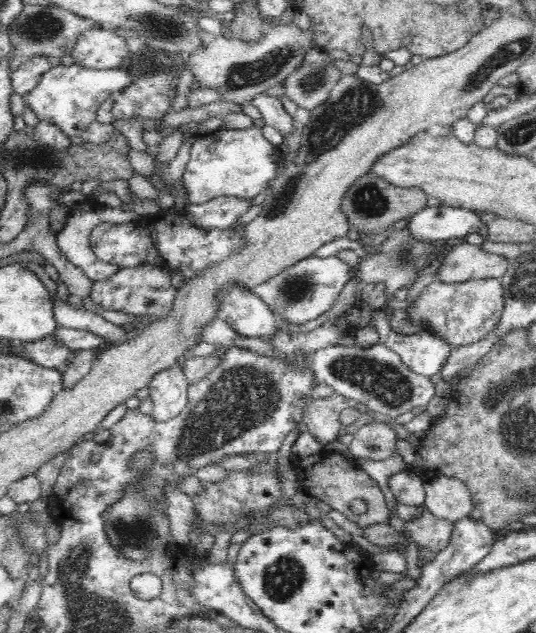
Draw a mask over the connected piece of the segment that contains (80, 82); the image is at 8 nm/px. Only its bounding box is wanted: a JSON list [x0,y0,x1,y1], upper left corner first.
[23,62,131,138]

